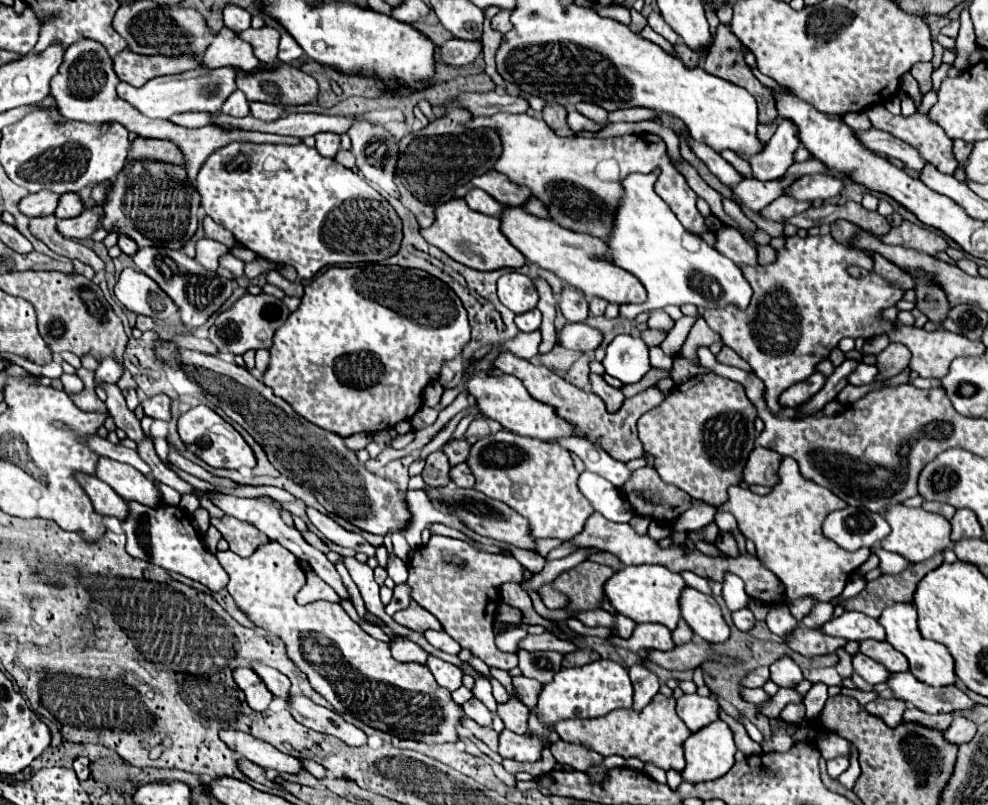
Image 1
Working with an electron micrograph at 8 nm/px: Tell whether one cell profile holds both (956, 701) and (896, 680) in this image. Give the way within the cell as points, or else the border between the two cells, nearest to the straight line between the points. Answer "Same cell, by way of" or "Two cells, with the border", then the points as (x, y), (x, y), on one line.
Same cell, by way of (926, 692)

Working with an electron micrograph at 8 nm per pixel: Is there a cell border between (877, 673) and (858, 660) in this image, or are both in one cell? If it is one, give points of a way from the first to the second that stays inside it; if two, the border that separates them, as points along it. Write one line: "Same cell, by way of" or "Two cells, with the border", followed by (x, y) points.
Same cell, by way of (870, 672)

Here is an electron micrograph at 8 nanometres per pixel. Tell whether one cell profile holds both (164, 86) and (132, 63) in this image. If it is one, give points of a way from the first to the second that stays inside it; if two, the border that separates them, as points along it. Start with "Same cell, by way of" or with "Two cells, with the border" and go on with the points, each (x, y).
Two cells, with the border (120, 82), (129, 83), (133, 87), (142, 87), (151, 79), (184, 73), (188, 70), (198, 69), (200, 66)

